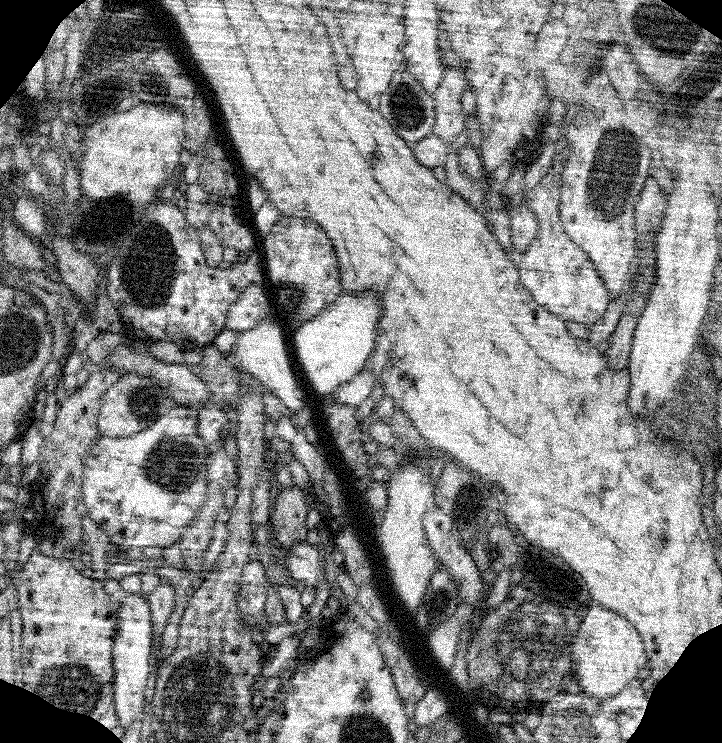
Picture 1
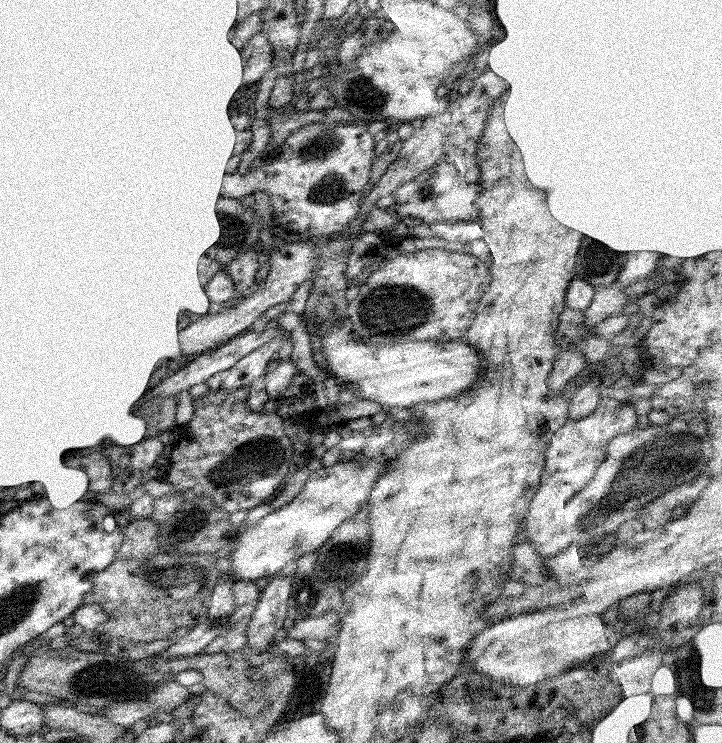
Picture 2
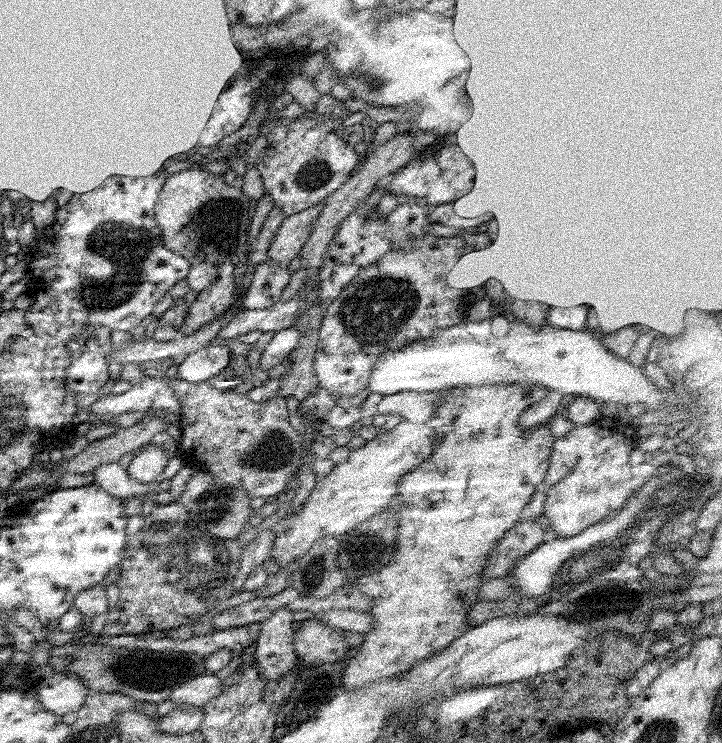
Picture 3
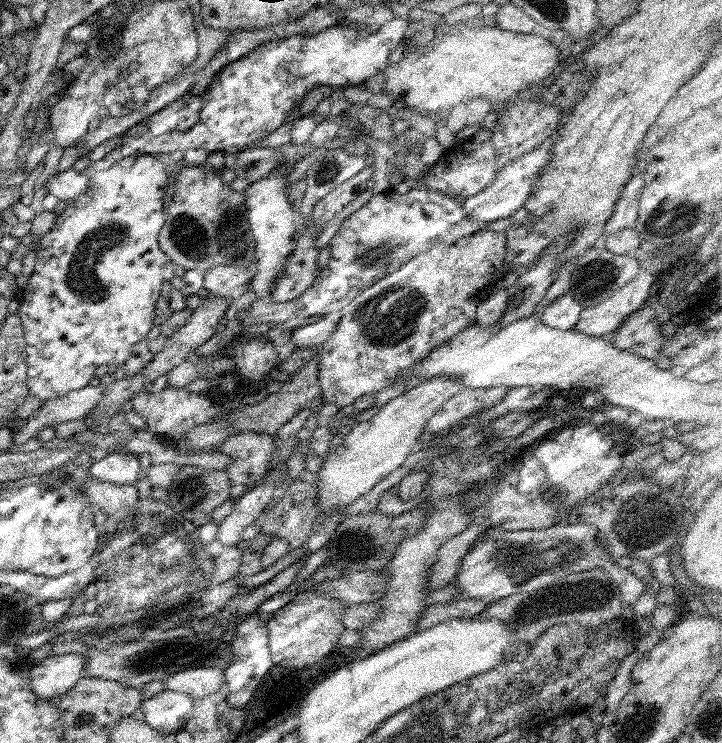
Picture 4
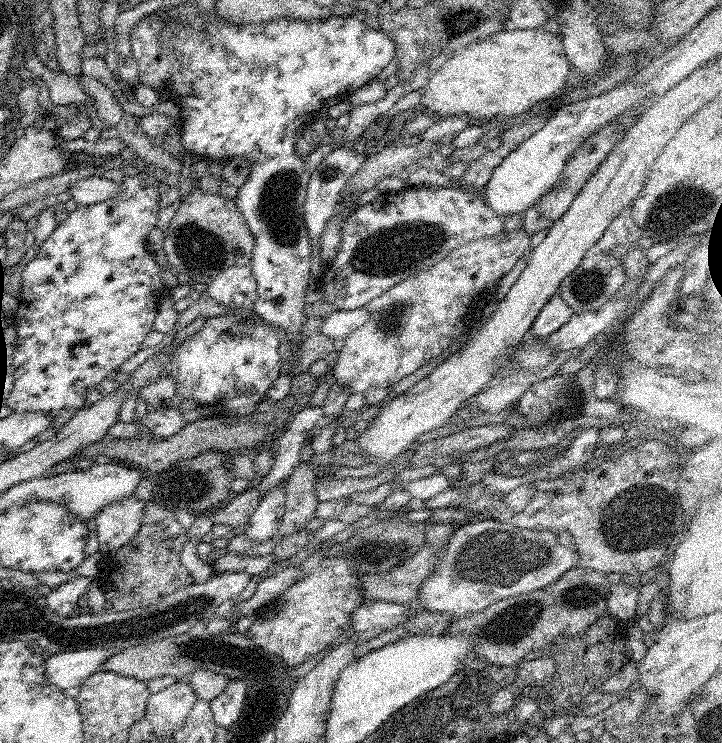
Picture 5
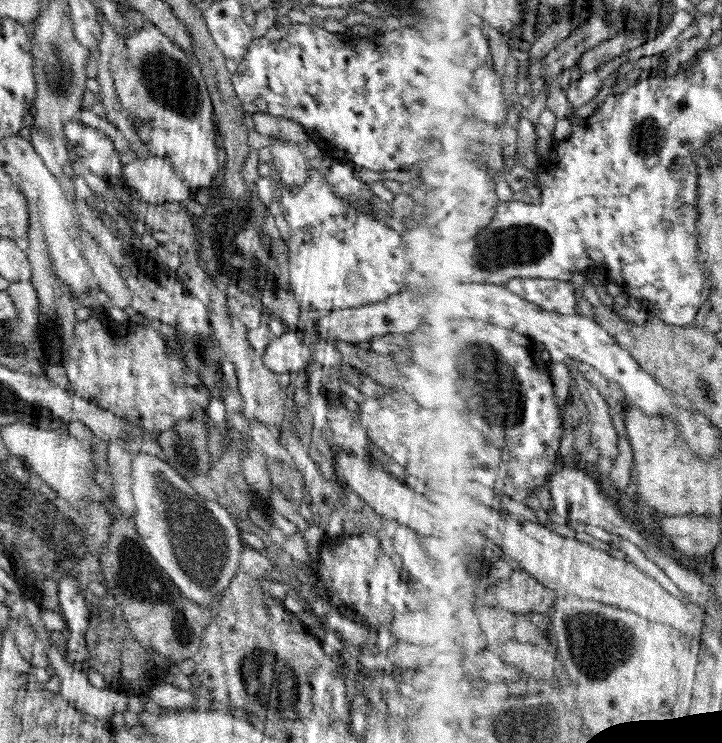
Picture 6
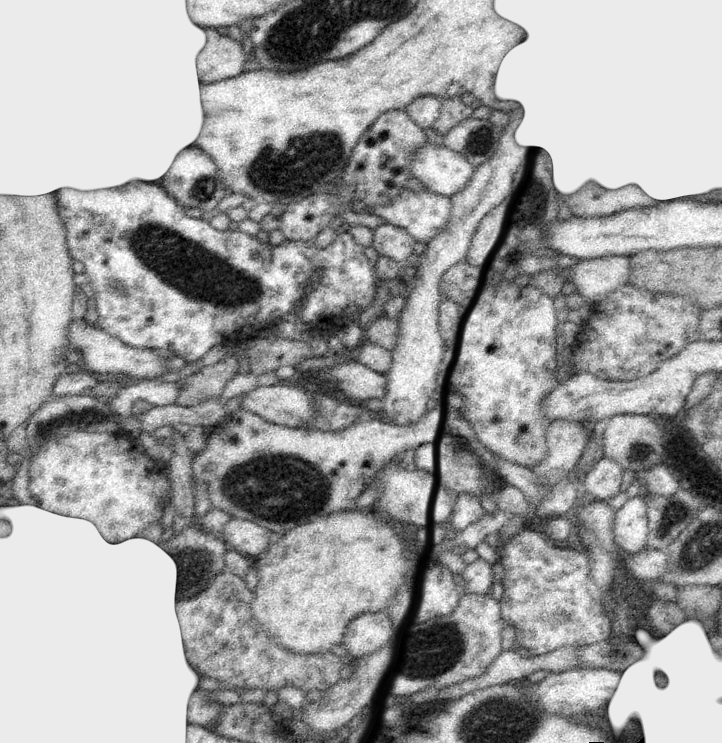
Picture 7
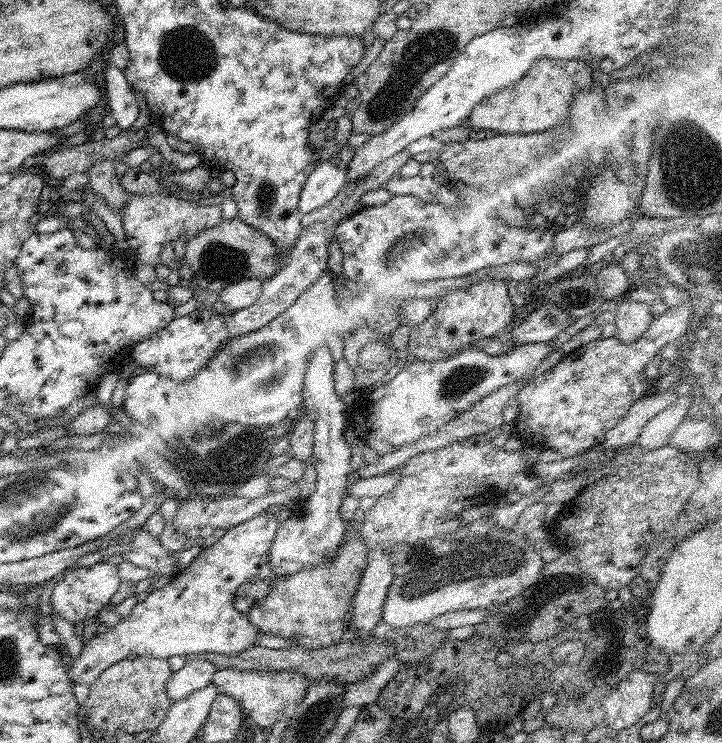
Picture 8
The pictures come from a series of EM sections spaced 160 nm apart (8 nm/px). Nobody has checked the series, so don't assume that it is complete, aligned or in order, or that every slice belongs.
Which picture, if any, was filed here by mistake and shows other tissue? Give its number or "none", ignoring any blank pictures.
7

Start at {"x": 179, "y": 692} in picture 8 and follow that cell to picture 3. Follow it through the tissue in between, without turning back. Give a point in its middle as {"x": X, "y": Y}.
{"x": 183, "y": 720}

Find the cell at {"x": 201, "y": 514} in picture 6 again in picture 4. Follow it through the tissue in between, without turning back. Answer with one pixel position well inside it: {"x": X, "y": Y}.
{"x": 502, "y": 563}

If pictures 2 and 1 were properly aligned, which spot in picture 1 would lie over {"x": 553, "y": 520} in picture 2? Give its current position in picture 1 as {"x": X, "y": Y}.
{"x": 564, "y": 295}

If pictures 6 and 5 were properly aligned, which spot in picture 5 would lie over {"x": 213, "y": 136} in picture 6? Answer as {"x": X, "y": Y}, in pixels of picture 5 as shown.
{"x": 91, "y": 471}

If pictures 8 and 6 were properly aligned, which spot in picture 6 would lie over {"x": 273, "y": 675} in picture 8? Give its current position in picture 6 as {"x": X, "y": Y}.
{"x": 41, "y": 347}

